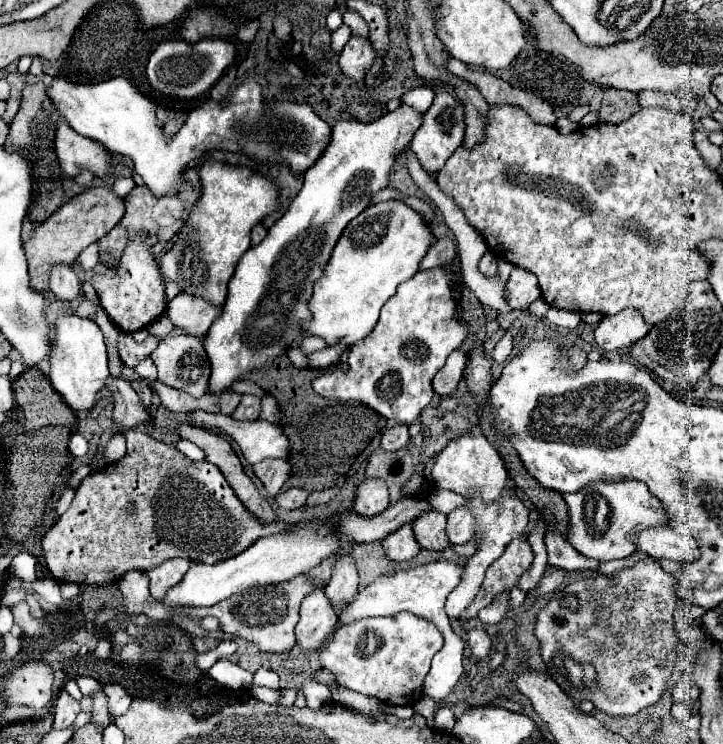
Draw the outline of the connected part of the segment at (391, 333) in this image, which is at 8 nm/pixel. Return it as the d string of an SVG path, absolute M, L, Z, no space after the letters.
M430 268L430 270L414 274L410 280L398 286L398 292L382 306L380 320L376 328L372 330L372 334L350 348L348 370L324 372L322 376L314 378L312 388L324 398L342 400L342 402L346 400L362 402L390 420L396 420L404 426L412 426L414 422L418 422L420 412L434 398L434 388L432 388L434 374L444 366L448 354L456 350L468 336L470 336L468 326L464 326L456 318L452 272L446 268Z

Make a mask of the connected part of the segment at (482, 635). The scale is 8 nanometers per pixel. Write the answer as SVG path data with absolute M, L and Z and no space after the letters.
M470 628L468 630L468 646L476 658L484 658L490 652L492 640L482 628Z

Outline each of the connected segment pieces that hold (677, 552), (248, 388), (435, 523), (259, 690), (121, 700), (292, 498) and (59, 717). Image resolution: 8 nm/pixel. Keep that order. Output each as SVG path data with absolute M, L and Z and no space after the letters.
M670 526L646 528L636 536L636 548L656 560L668 558L676 562L692 562L698 558L698 544L694 538L674 532Z
M238 380L238 382L234 382L230 388L232 388L234 392L240 392L240 394L254 394L254 396L260 396L260 398L266 394L260 386L256 386L256 384L250 382L250 380Z
M432 508L426 510L414 520L414 536L422 548L436 552L448 548L450 542L446 536L446 516Z
M252 686L250 688L251 695L265 703L273 706L279 705L280 692L262 686Z
M106 684L104 692L108 694L108 710L114 716L120 716L120 714L124 714L128 710L132 698L130 698L130 694L122 686L118 686L118 684Z
M292 488L288 492L282 492L276 496L276 504L280 508L286 508L286 510L296 510L296 508L302 508L308 500L308 492L302 490L302 488Z
M62 690L54 706L54 728L68 728L76 720L78 712L80 704L66 690Z

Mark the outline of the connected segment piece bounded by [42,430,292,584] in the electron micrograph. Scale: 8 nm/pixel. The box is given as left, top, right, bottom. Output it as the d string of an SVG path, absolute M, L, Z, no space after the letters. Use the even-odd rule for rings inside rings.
M128 430L126 432L128 452L122 460L92 472L82 486L76 490L74 502L64 516L48 530L42 540L46 566L56 580L76 584L106 584L118 580L130 570L150 570L170 558L188 558L192 562L222 562L238 556L250 548L258 538L274 536L290 530L292 524L278 520L272 524L260 522L254 514L242 506L218 466L210 462L194 462L178 452L174 446L154 440L148 432ZM128 504L136 506L136 514L128 516L124 510Z

